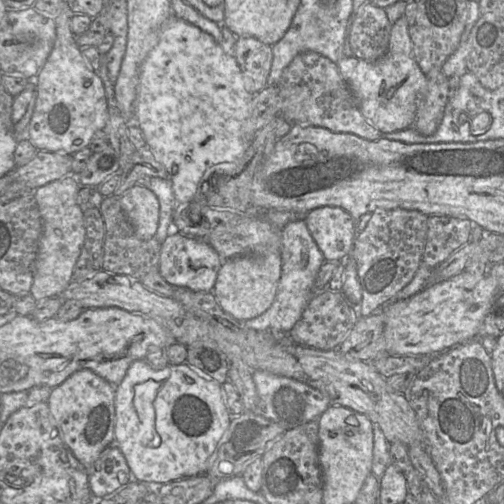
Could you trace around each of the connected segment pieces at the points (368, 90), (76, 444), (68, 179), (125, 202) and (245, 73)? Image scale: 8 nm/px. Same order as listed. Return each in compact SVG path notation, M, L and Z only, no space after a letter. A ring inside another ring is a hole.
M405 15L392 24L388 51L382 59L369 62L355 56L345 56L336 64L362 115L382 134L413 127L419 103L426 92L428 78L414 57Z
M80 369L70 375L65 381L63 381L58 386L52 388L52 391L47 400L47 404L49 406L50 413L57 424L59 431L61 433L62 439L66 446L70 449L73 455L87 468L88 470L88 484L89 484L89 468L92 464L97 460L101 452L107 448L109 445L114 443L114 427L115 427L115 393L116 386L109 383L107 380L93 372L89 369Z
M70 174L33 192L43 223L43 233L29 293L35 301L60 296L72 281L74 266L85 239L83 209L78 204L79 187L77 178Z
M135 184L119 198L123 212L142 240L155 236L159 222L159 201L148 188Z
M237 37L233 56L240 68L247 92L255 95L268 86L273 61L272 46L254 37Z

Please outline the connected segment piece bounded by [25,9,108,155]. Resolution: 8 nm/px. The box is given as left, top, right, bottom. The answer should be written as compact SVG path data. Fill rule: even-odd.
M69 10L55 17L56 38L34 81L37 96L25 135L38 151L73 155L88 147L94 134L102 130L108 119L107 99L103 83L89 67L70 29Z

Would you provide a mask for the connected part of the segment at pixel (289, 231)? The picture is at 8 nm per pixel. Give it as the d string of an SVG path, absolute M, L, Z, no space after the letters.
M298 219L289 222L281 230L281 237L282 272L275 299L263 314L256 318L242 321L246 328L257 331L282 329L290 332L314 296L314 282L322 264L325 262L325 258L311 236L305 220Z

